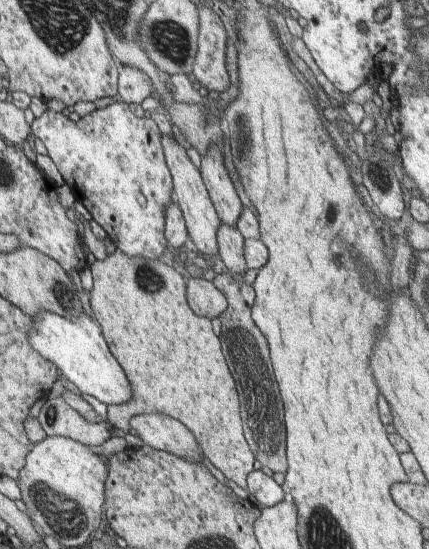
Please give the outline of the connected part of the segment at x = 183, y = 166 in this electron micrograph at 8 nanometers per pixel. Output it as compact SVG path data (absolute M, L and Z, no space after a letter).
M162 134L161 143L165 161L168 163L172 175L174 202L182 211L188 234L199 251L205 255L216 257L218 255L217 230L222 222L202 180L199 168L192 163L184 146L180 145L174 137Z

